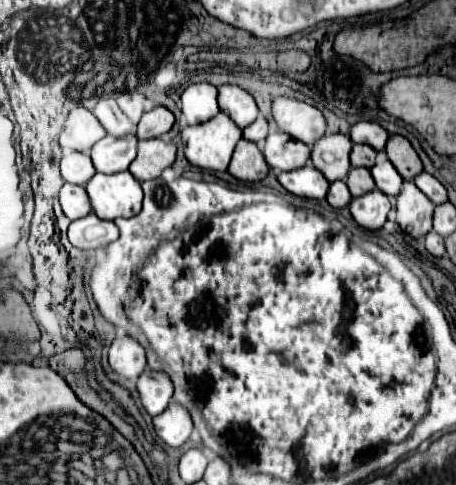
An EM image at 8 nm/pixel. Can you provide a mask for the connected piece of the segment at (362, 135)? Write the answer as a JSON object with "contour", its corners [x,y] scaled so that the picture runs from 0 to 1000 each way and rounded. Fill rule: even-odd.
{"contour":[[[792,249],[783,258],[770,262],[770,291],[774,295],[800,295],[814,299],[822,311],[840,311],[844,307],[844,291],[857,278],[827,254],[809,254],[809,249]]]}

